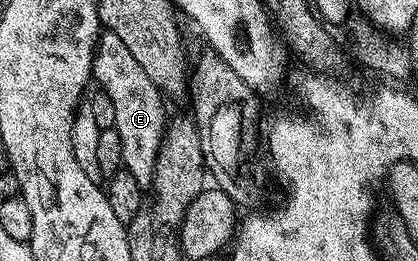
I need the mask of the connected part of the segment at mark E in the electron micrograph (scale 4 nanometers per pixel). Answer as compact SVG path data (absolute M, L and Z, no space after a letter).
M103 30L94 47L94 69L92 79L99 83L101 90L112 101L116 108L116 121L112 130L120 133L120 149L122 150L122 166L143 189L149 188L154 172L154 162L158 156L158 147L166 132L168 114L164 96L156 85L152 85L152 77L140 69L136 57L116 37L116 33Z

